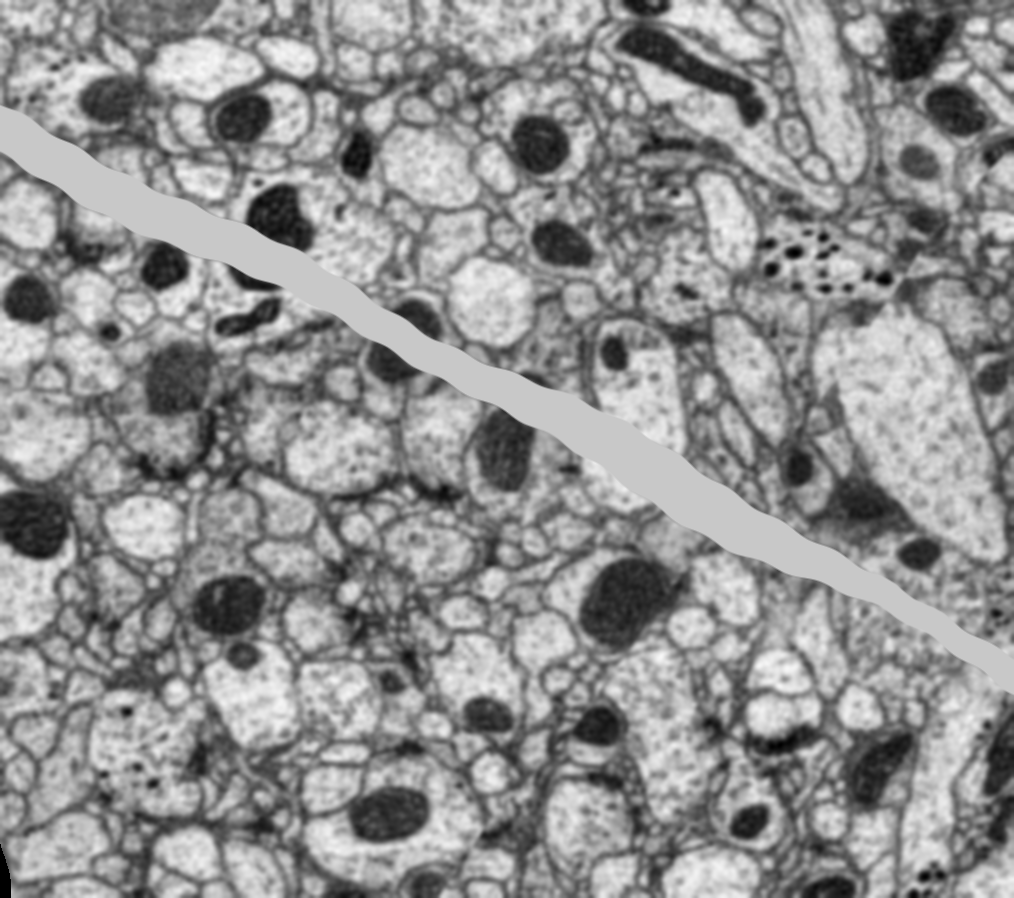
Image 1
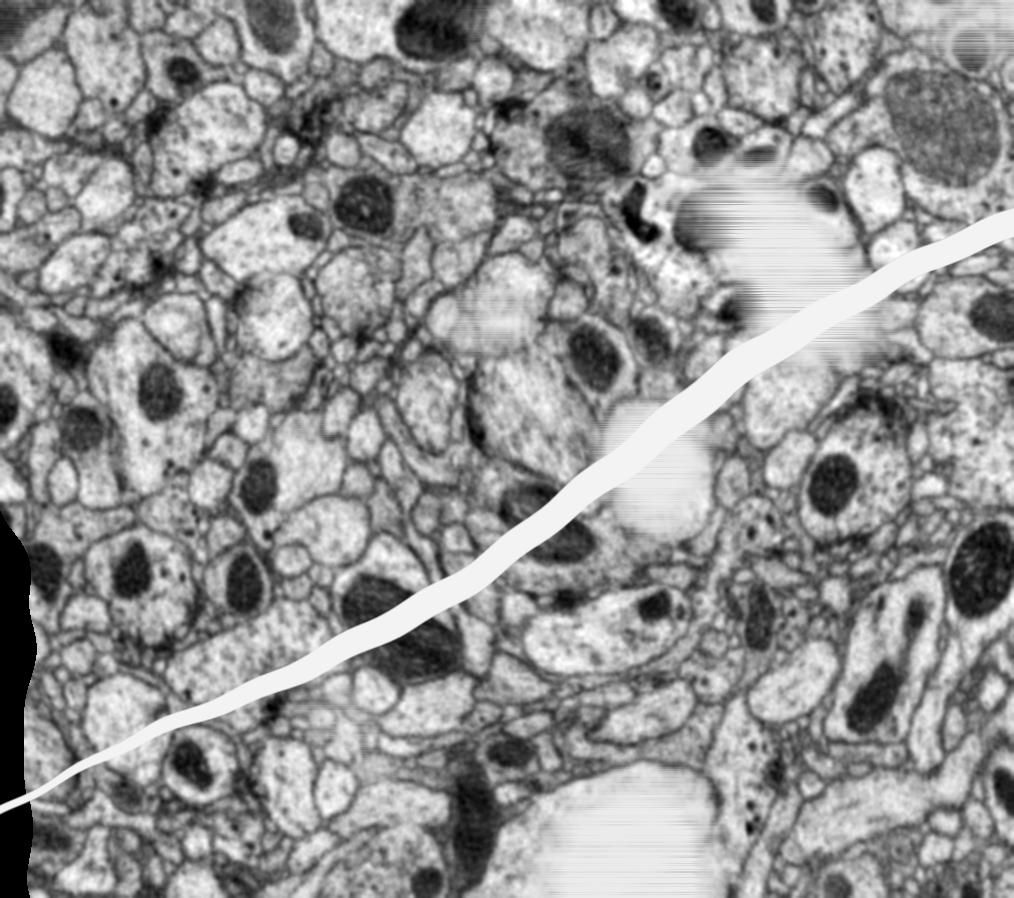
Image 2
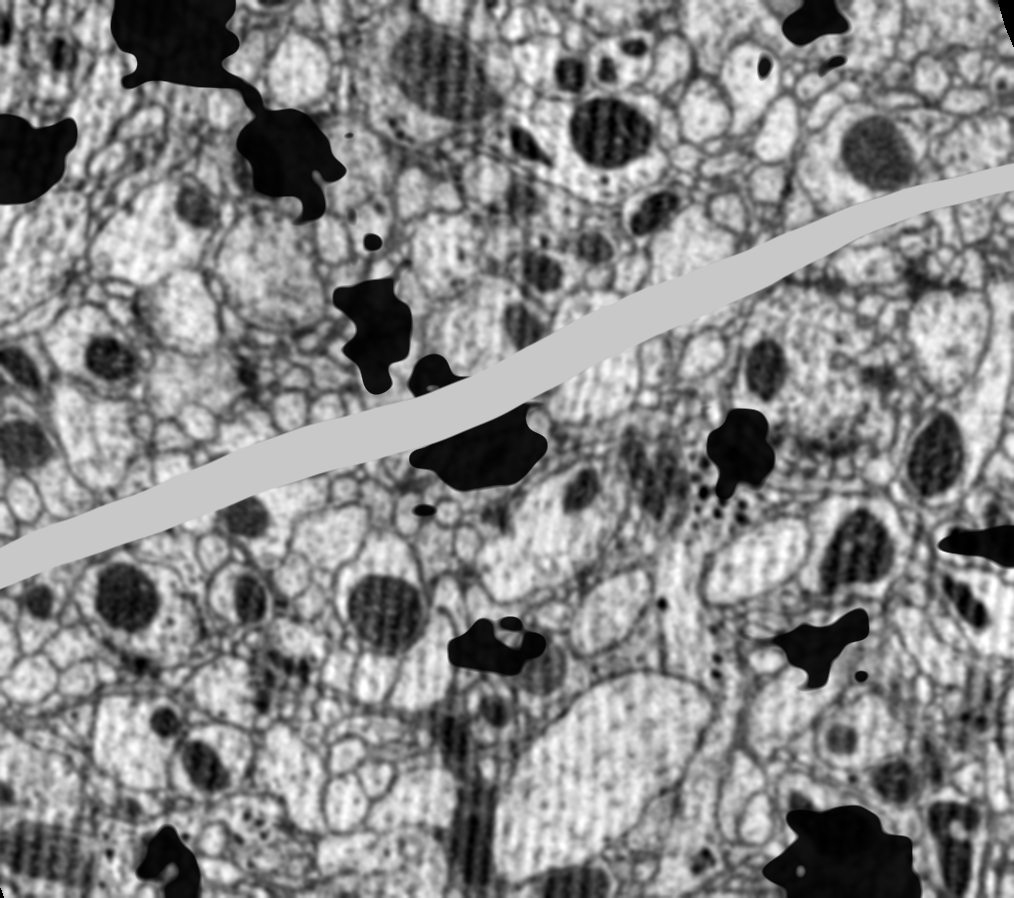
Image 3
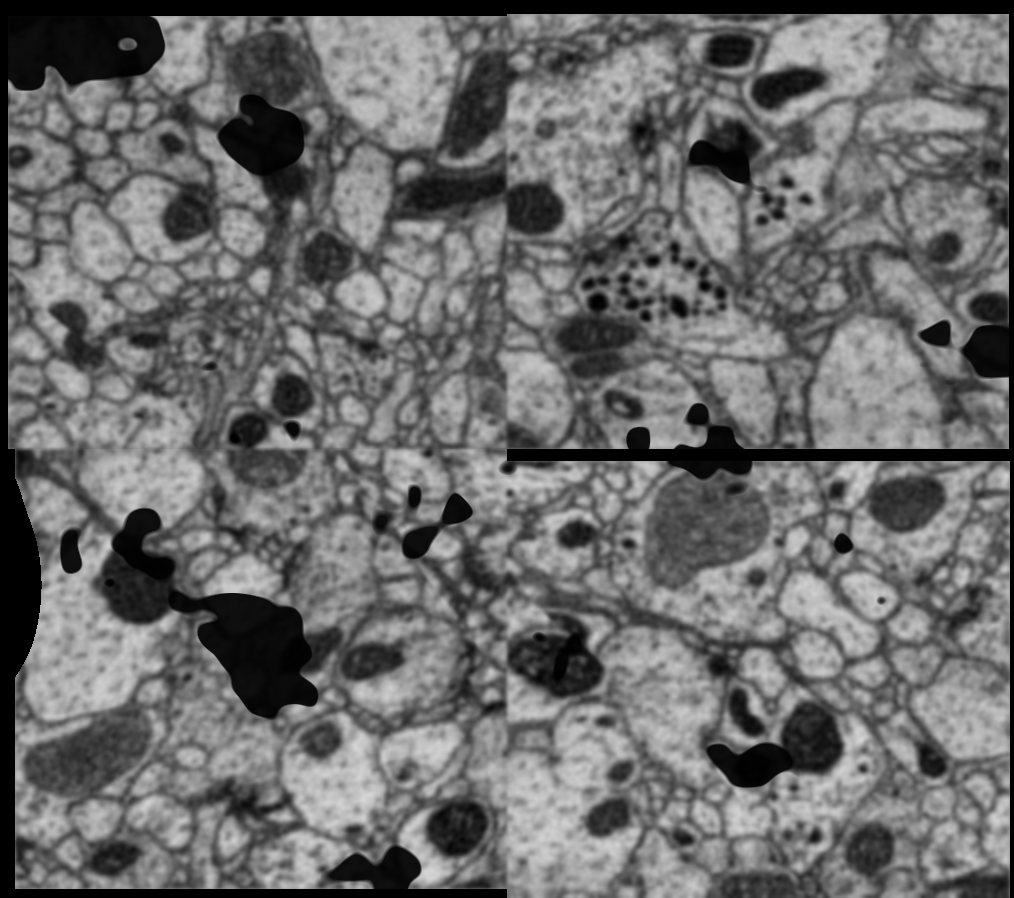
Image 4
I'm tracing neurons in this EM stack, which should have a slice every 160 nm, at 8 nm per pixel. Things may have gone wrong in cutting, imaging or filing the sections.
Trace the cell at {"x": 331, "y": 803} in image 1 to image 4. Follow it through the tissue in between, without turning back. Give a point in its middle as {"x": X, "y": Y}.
{"x": 435, "y": 844}

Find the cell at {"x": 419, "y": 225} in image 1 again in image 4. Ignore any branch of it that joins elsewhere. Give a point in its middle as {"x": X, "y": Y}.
{"x": 983, "y": 787}

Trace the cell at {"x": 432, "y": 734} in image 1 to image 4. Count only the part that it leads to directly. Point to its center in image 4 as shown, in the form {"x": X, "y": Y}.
{"x": 26, "y": 341}

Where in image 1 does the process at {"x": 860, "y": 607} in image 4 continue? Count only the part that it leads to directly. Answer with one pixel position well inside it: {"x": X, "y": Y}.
{"x": 285, "y": 56}

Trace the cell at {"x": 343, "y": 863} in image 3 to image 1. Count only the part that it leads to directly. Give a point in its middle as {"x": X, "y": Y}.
{"x": 858, "y": 710}

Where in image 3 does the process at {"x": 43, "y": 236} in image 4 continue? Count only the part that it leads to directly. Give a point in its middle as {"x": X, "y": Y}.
{"x": 345, "y": 491}

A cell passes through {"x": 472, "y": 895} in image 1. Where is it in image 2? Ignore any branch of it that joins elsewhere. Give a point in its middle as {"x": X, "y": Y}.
{"x": 63, "y": 483}

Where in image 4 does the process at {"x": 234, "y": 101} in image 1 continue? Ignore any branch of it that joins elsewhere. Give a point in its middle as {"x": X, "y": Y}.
{"x": 814, "y": 654}

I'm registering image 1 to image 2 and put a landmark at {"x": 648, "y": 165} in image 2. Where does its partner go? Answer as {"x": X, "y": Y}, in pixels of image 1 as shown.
{"x": 205, "y": 330}

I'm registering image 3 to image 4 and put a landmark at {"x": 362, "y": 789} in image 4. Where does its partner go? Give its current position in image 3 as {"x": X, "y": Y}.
{"x": 132, "y": 274}

